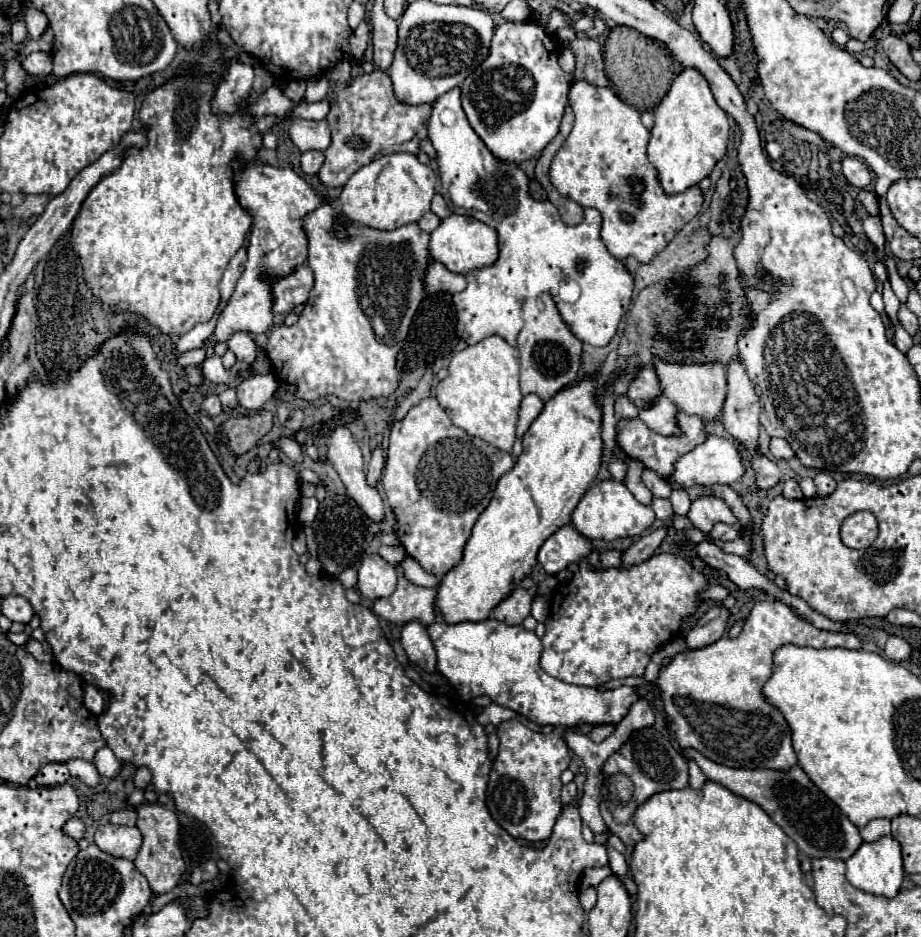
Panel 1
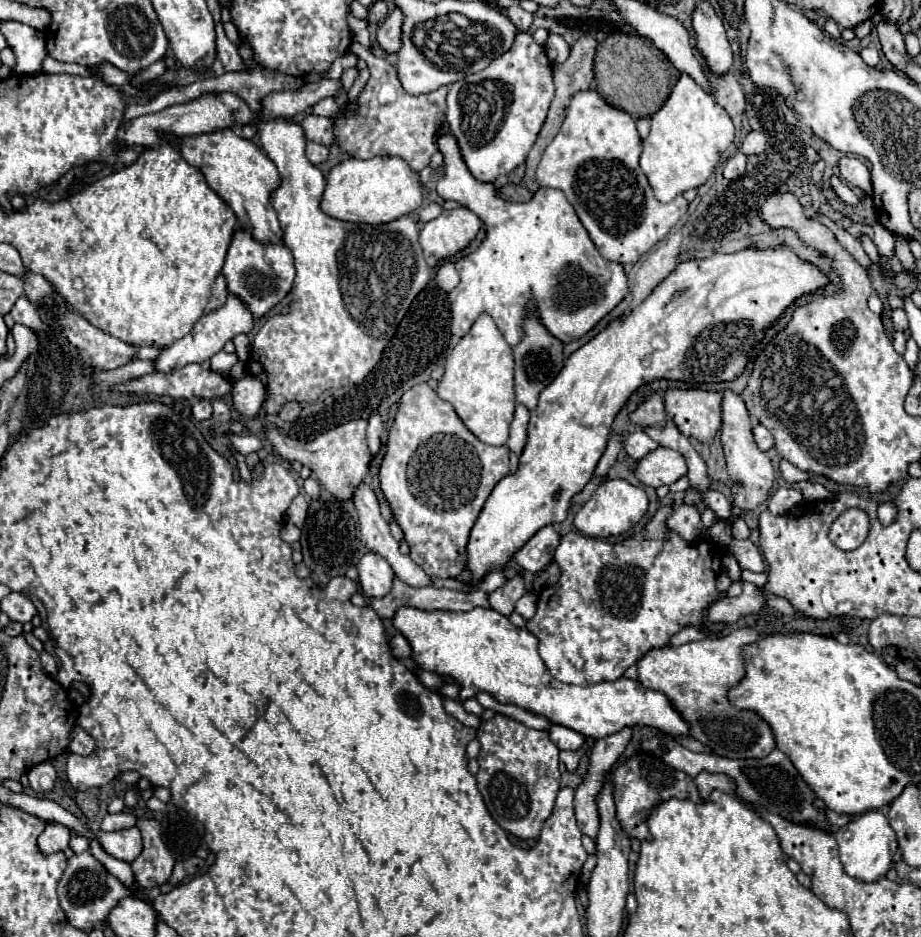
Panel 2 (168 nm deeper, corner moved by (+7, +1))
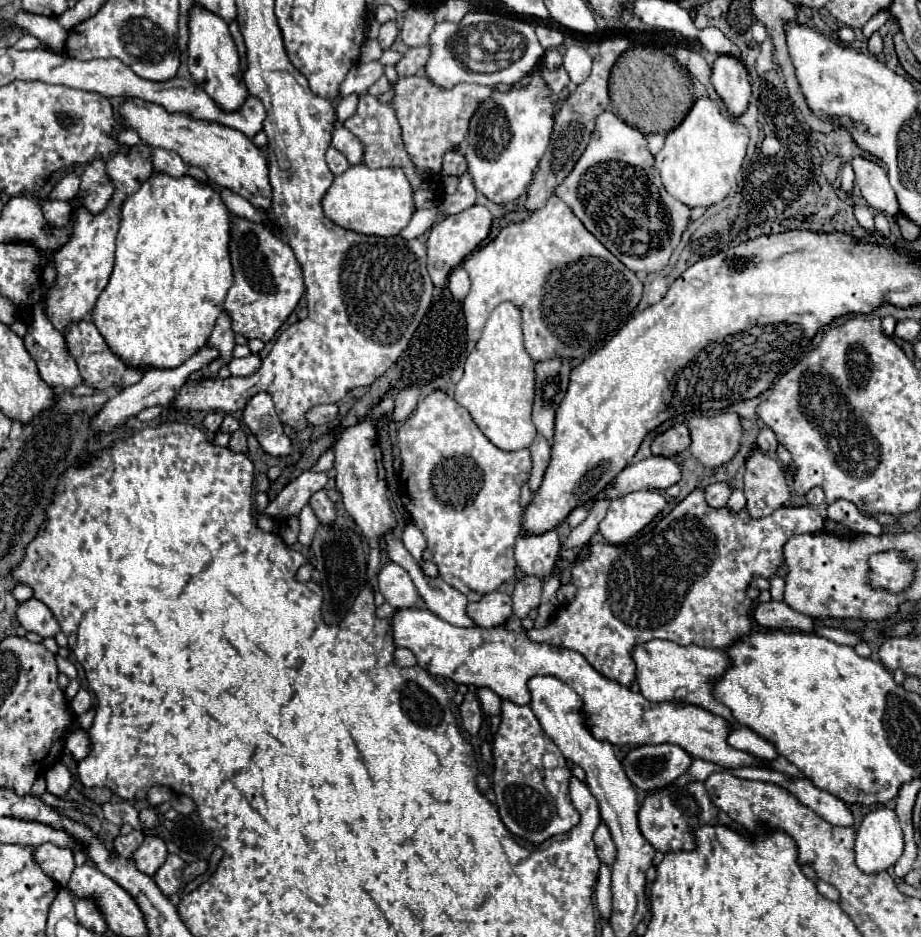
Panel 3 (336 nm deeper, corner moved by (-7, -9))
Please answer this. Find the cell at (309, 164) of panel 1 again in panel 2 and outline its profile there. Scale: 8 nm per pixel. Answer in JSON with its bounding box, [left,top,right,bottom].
[305,143,329,165]

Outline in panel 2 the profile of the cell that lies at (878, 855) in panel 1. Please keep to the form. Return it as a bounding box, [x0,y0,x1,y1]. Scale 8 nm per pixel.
[835,811,897,883]

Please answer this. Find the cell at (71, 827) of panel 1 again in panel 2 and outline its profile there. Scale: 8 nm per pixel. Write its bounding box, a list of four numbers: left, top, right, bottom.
[39,823,71,853]

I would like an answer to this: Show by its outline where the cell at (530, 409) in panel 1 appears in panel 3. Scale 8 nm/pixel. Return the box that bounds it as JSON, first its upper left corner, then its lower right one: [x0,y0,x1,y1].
[529,435,551,493]

